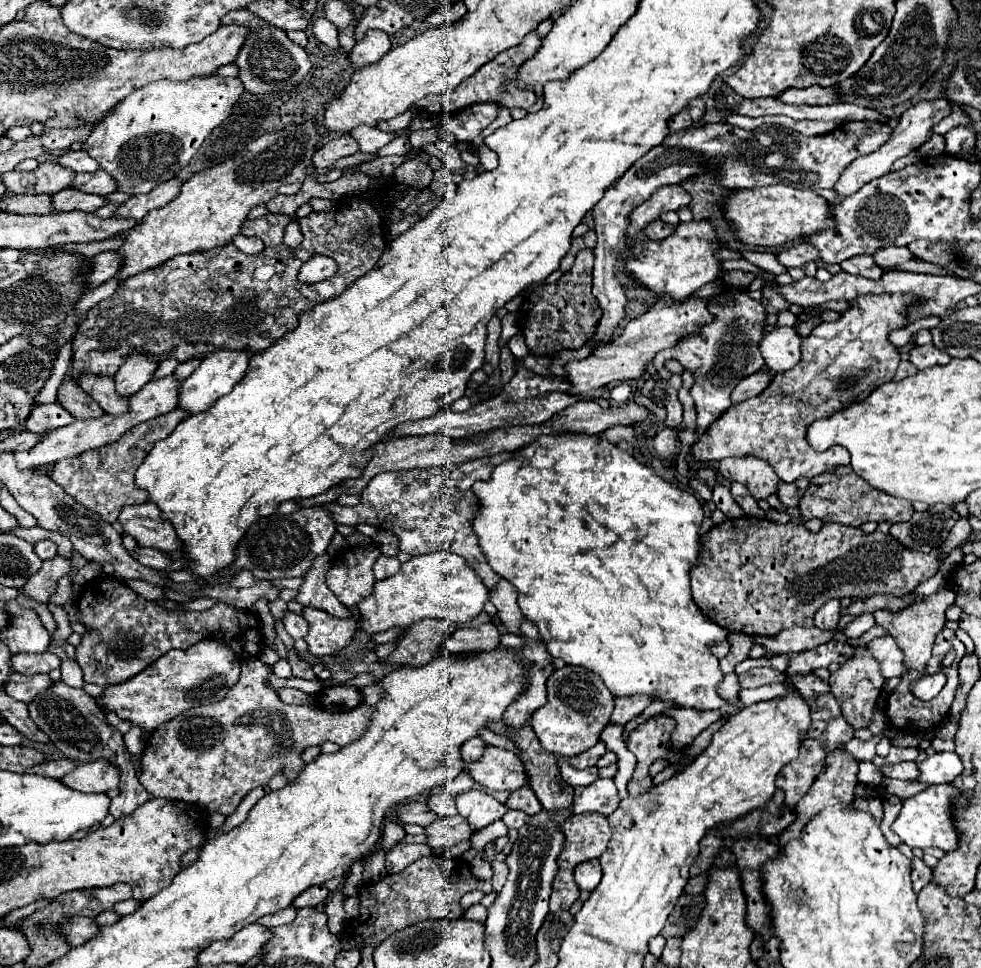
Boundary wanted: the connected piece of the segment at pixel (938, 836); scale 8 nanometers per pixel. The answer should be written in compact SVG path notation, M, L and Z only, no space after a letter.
M952 784L930 786L930 788L922 790L920 794L904 800L898 818L894 820L894 824L890 828L910 848L936 846L936 848L942 848L946 852L948 850L954 850L954 848L958 848L958 832L952 826L950 808L952 808L952 798L956 798L956 796L958 796L958 790Z

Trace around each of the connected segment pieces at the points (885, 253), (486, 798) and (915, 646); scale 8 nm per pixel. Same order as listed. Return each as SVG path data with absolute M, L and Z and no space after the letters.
M880 248L878 252L874 252L874 262L878 266L884 266L884 268L890 268L890 266L896 266L896 264L902 264L902 262L908 262L912 260L912 252L908 248Z
M470 790L456 798L458 814L464 816L472 828L472 832L478 832L486 828L488 824L500 820L506 814L506 806L500 804L494 796L486 794L484 790Z
M940 588L938 592L934 592L932 596L926 596L924 600L920 600L918 604L910 604L910 608L902 608L902 612L876 612L876 624L880 624L882 628L888 630L888 634L896 640L896 644L902 648L902 652L906 654L906 668L908 670L924 670L926 662L930 660L930 652L934 646L934 638L936 634L944 628L944 612L948 606L954 604L954 592L950 592L950 588Z

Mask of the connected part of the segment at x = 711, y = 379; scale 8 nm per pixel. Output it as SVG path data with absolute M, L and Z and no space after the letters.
M726 288L726 290L734 292L734 304L730 308L714 308L714 312L718 312L718 320L714 320L714 324L702 328L698 336L688 336L686 340L682 340L678 348L660 352L654 358L656 368L660 368L660 358L672 358L694 374L694 386L690 394L696 402L696 412L698 412L696 436L702 436L706 428L732 406L730 402L732 388L742 378L758 372L764 366L764 358L758 350L758 344L762 342L766 328L766 310L762 302L752 300L746 290L738 288Z

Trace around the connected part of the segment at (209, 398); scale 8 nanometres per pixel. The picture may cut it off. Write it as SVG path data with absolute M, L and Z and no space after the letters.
M222 350L214 352L206 358L202 358L200 366L180 384L178 392L178 408L182 408L188 416L194 416L198 412L210 410L210 406L220 398L226 396L234 384L238 384L244 378L246 372L246 352L232 352L232 350Z

